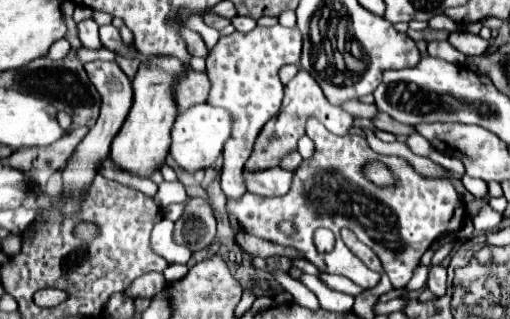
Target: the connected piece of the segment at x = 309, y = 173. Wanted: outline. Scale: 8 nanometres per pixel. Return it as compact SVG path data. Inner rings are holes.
M315 116L307 120L307 136L315 142L315 156L305 160L295 170L289 194L279 198L245 194L241 202L227 202L227 210L239 218L245 232L283 246L293 246L321 272L341 274L363 288L373 288L379 282L379 274L369 270L357 256L353 256L339 236L339 230L347 226L379 256L391 284L395 288L403 288L419 266L423 252L443 232L457 232L465 220L465 204L453 182L425 178L417 174L403 158L373 152L367 138L361 134L335 136L325 130ZM369 160L381 160L393 168L393 174L399 178L399 186L391 190L373 186L361 174L363 164ZM285 220L295 226L295 232L289 236L279 230L279 224ZM321 226L335 234L335 248L327 254L319 254L313 244L313 234Z

